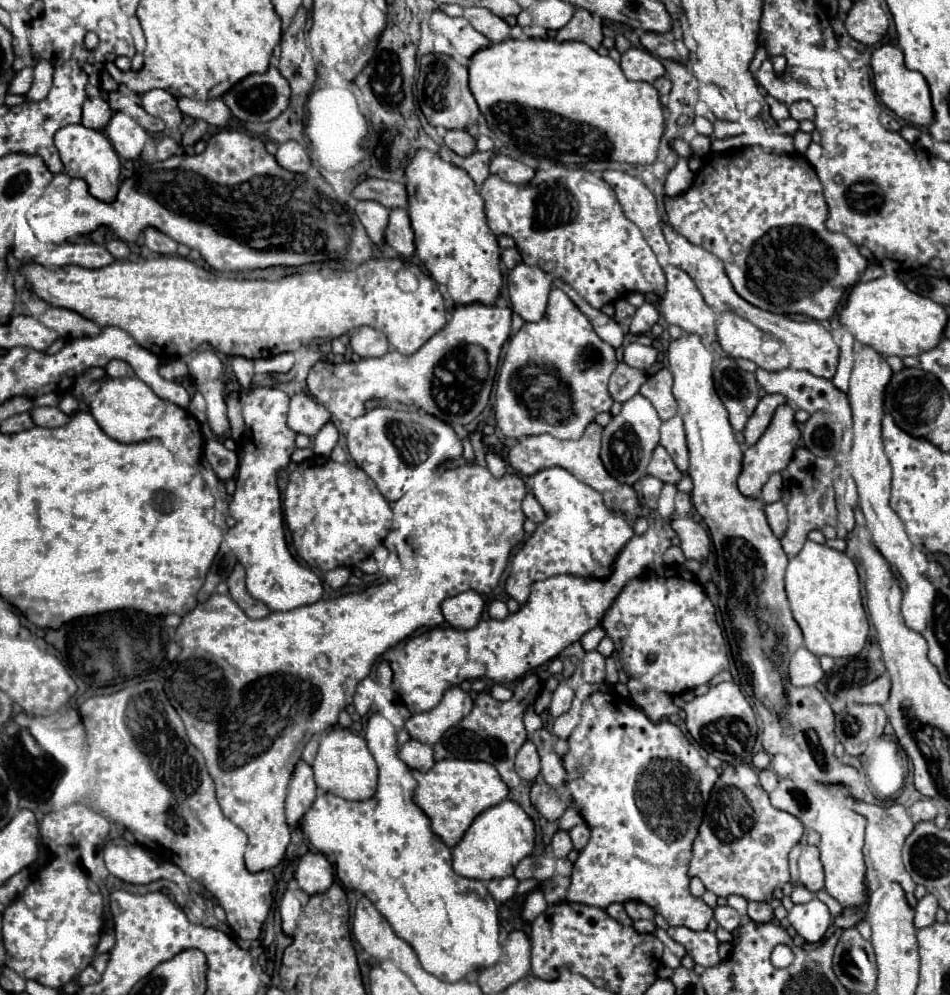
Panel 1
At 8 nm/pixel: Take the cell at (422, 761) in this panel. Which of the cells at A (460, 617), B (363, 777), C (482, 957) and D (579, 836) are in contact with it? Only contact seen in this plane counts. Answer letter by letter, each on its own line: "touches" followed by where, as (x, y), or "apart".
A: apart
B: apart
C: touches (401, 759)
D: apart

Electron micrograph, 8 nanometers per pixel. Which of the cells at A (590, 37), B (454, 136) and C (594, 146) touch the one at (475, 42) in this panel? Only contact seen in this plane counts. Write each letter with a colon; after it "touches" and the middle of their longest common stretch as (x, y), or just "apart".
A: apart
B: apart
C: touches (479, 51)

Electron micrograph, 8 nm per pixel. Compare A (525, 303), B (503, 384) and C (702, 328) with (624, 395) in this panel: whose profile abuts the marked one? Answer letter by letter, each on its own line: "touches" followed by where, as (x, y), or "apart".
A: apart
B: touches (607, 383)
C: apart

